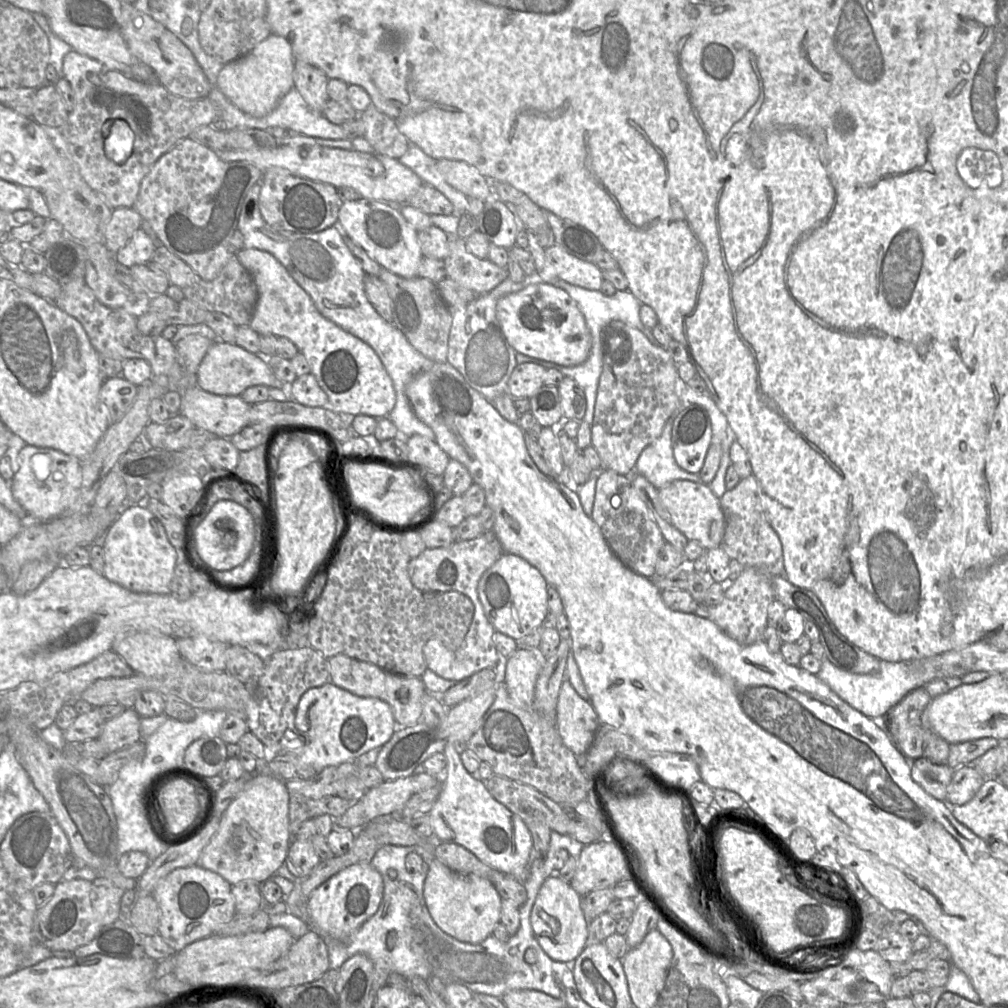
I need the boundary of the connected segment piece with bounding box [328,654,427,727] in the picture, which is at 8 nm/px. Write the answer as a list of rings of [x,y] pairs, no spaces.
[[[337,654],[328,659],[330,681],[336,686],[360,697],[374,697],[387,702],[398,727],[408,727],[418,722],[423,696],[427,692],[420,677],[402,676],[388,672],[369,662]]]

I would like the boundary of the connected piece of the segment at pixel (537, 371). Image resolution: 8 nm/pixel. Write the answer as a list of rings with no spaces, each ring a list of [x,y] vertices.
[[[519,364],[513,370],[508,382],[509,393],[513,398],[531,398],[544,386],[546,368],[534,364]]]

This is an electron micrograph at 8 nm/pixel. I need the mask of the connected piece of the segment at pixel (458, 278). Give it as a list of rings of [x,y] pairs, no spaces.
[[[456,236],[450,238],[449,253],[444,263],[446,277],[478,294],[492,291],[508,278],[506,268],[489,259],[477,258],[467,250],[465,240]]]

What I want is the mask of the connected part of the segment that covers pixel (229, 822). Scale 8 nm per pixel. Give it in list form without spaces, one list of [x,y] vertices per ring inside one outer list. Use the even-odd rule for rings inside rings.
[[[255,773],[245,783],[245,788],[230,803],[221,816],[219,829],[202,851],[198,865],[219,874],[231,885],[243,880],[254,880],[263,884],[270,879],[284,863],[291,843],[289,832],[289,792],[285,781],[272,773]]]

